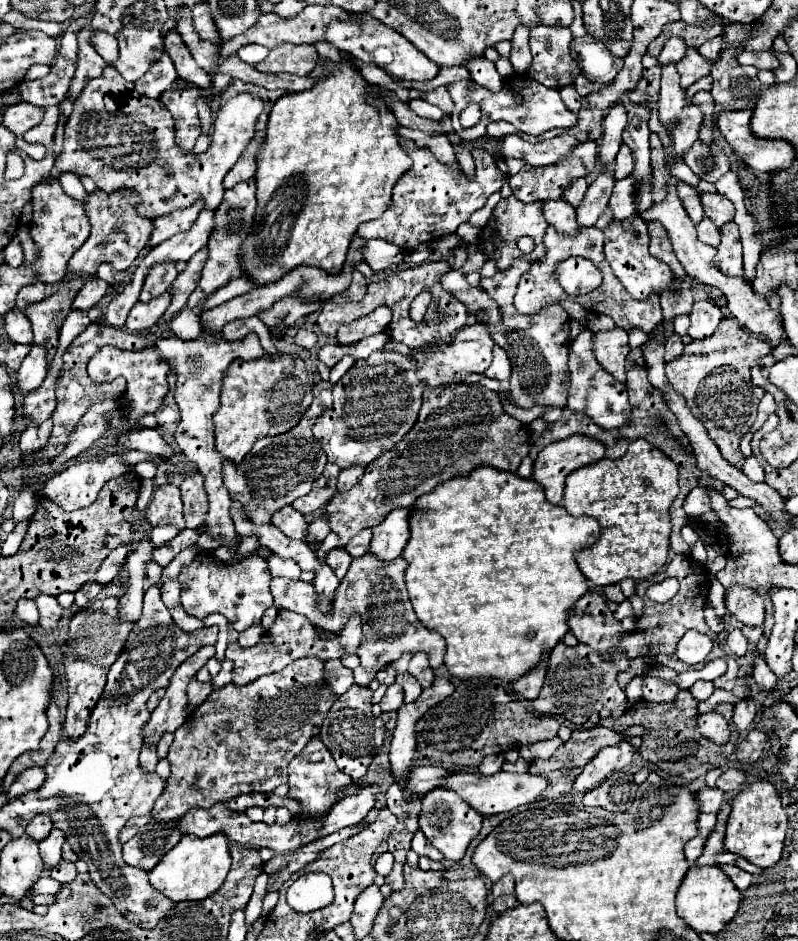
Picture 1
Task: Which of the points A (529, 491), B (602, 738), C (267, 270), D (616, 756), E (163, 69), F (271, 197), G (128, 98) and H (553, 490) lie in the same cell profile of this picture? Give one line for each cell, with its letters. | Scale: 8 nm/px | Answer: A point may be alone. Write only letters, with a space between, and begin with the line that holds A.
A
B
C F
D
E
G
H

